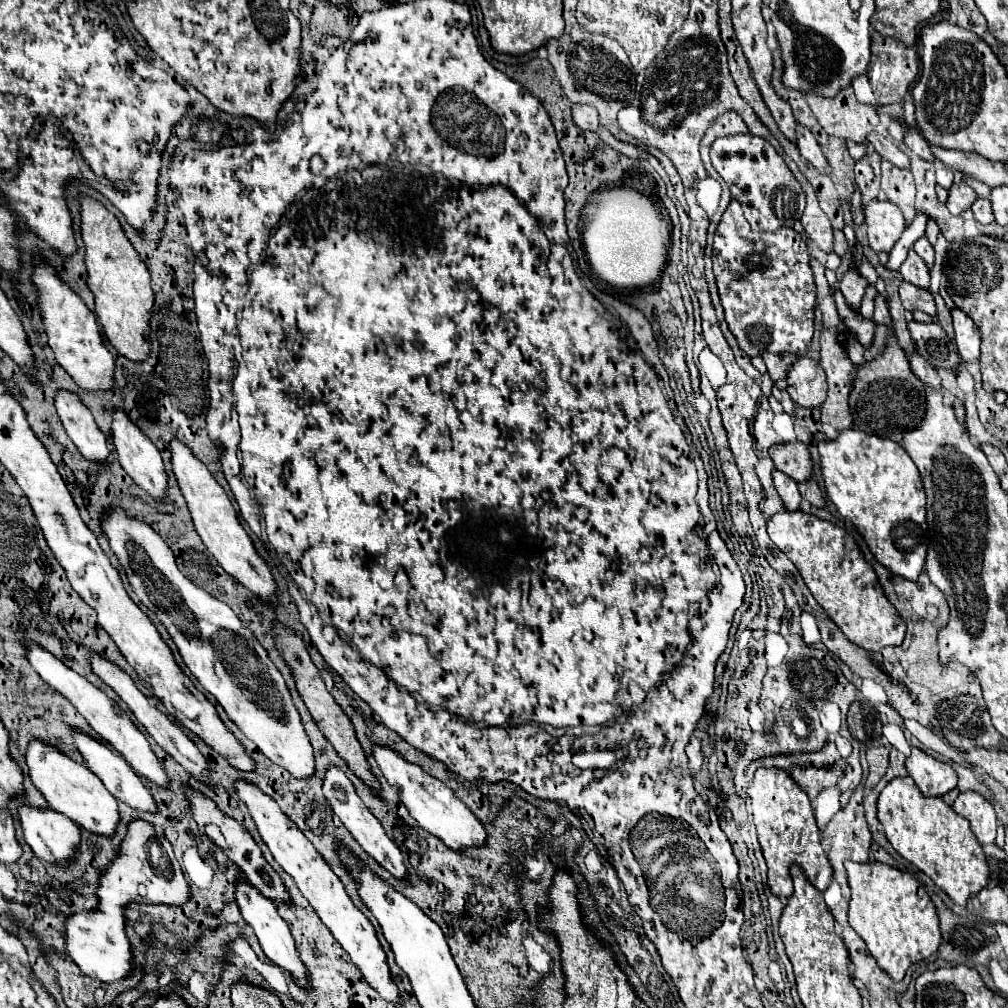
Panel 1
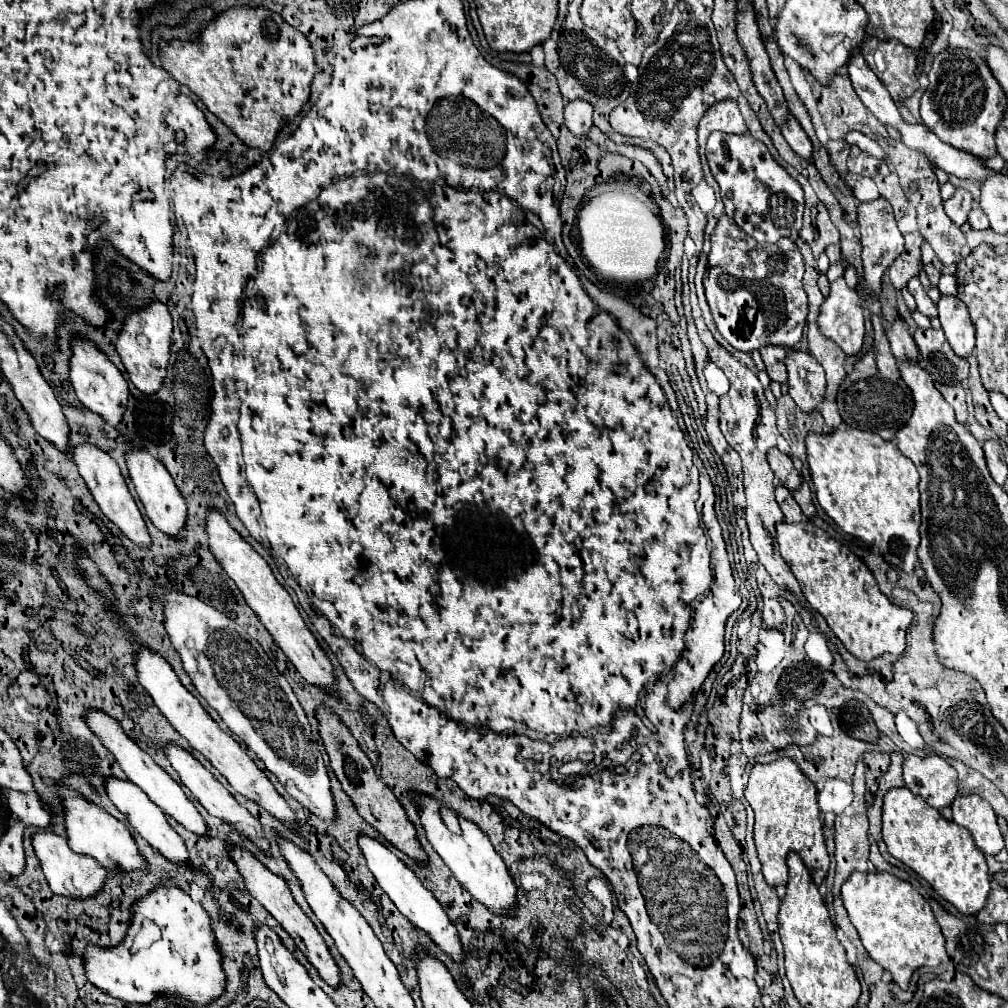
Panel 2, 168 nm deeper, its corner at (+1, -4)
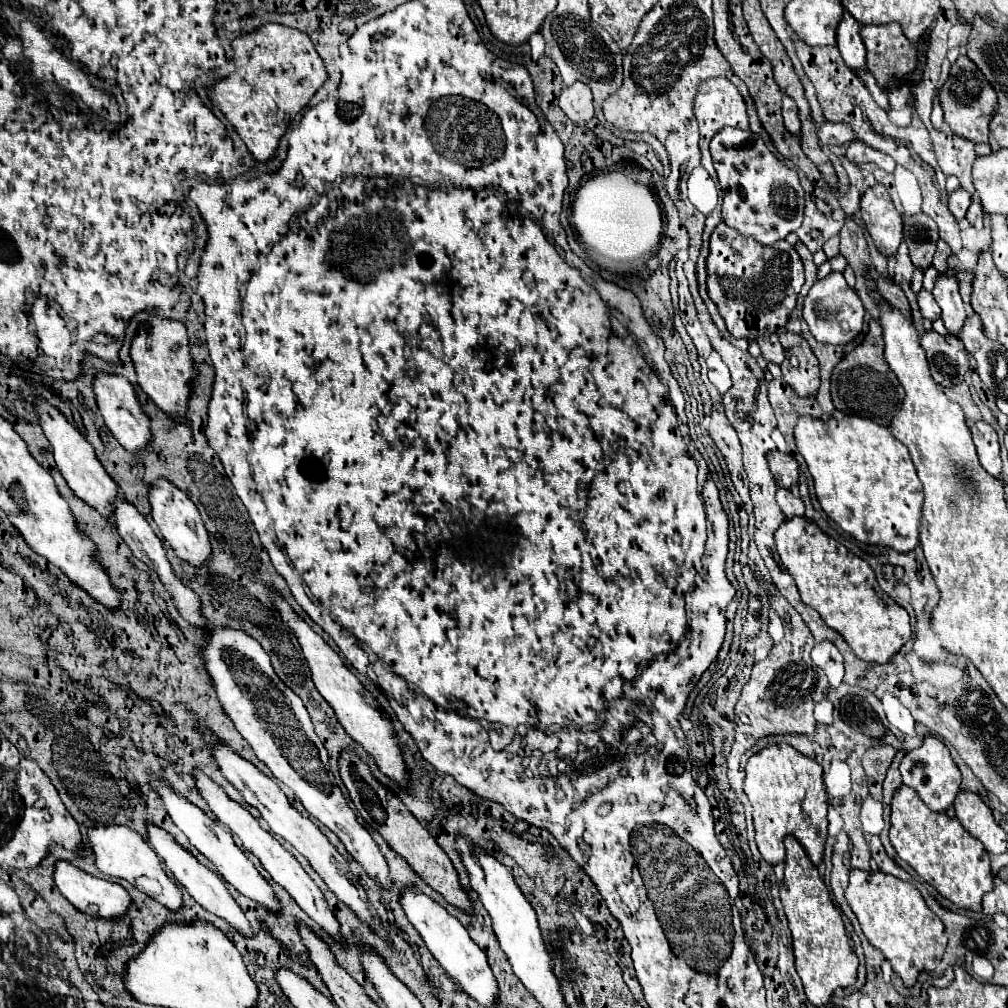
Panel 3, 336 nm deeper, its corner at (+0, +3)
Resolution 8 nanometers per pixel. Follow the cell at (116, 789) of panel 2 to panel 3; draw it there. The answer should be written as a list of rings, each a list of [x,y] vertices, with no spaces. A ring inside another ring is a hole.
[[[148,825],[148,837],[150,837],[150,845],[152,845],[152,849],[156,851],[156,855],[158,855],[158,857],[164,861],[164,865],[172,871],[174,879],[188,889],[188,893],[194,897],[196,903],[200,903],[206,911],[210,911],[210,913],[218,915],[220,919],[224,919],[226,923],[230,923],[230,927],[236,929],[240,935],[244,935],[244,937],[252,937],[252,935],[254,935],[252,929],[250,929],[248,919],[246,919],[244,913],[242,913],[242,909],[240,909],[238,903],[232,899],[232,895],[228,893],[224,881],[222,881],[214,871],[210,871],[208,867],[204,867],[202,863],[198,863],[198,859],[196,859],[192,853],[188,853],[186,849],[182,849],[180,845],[176,845],[176,841],[174,841],[168,833],[162,833],[162,829],[158,829],[158,827],[154,827],[154,825]]]

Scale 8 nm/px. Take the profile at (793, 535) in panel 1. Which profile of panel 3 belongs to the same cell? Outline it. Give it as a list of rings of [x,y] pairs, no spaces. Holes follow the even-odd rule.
[[[806,517],[788,519],[778,527],[774,539],[778,555],[794,577],[802,601],[816,609],[822,621],[844,637],[858,659],[880,665],[888,663],[910,639],[908,613],[882,593],[872,567],[822,533],[814,521]]]

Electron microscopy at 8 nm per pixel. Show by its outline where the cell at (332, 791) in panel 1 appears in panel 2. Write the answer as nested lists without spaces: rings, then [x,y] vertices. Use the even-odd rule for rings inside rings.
[[[359,834],[357,836],[357,844],[367,860],[367,868],[373,872],[373,876],[377,878],[379,886],[387,892],[387,896],[395,902],[395,906],[399,908],[399,912],[403,916],[407,916],[415,926],[423,928],[425,932],[429,932],[429,936],[441,946],[443,952],[447,952],[455,962],[461,962],[461,942],[457,936],[455,926],[449,922],[443,906],[435,900],[435,896],[419,882],[419,878],[413,874],[413,870],[409,870],[405,866],[403,860],[399,860],[387,846],[383,846],[379,840],[367,836],[367,834]]]

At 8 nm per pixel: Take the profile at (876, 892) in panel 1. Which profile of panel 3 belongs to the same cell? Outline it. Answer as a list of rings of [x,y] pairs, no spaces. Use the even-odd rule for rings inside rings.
[[[850,871],[846,901],[856,913],[866,939],[884,953],[906,987],[912,987],[922,971],[934,971],[946,947],[942,921],[928,909],[918,889],[882,871]]]

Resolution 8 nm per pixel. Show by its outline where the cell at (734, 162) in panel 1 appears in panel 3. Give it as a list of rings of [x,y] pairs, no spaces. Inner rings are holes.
[[[722,129],[710,143],[710,153],[724,193],[722,217],[728,227],[758,239],[762,245],[772,245],[802,225],[804,191],[798,173],[778,161],[760,135],[742,129]]]

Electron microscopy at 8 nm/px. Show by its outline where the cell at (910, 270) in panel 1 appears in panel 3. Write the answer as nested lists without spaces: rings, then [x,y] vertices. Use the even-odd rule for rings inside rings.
[[[922,289],[922,291],[918,293],[918,305],[920,305],[920,311],[922,311],[922,315],[924,315],[926,319],[936,321],[936,319],[940,317],[938,303],[934,301],[934,297],[932,297],[932,293],[930,293],[930,291]]]

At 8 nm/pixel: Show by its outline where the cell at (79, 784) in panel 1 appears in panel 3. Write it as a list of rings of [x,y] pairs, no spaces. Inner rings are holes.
[[[108,825],[108,827],[90,829],[88,837],[96,853],[96,867],[104,873],[104,877],[108,879],[118,877],[118,879],[128,881],[130,885],[134,885],[136,889],[140,889],[142,893],[146,893],[160,905],[166,905],[166,909],[170,909],[172,913],[182,909],[184,901],[182,901],[180,887],[166,875],[154,849],[136,831],[122,825]]]

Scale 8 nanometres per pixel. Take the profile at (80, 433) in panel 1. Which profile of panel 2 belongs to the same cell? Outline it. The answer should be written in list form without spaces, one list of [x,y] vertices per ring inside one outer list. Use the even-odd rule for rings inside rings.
[[[79,444],[75,446],[75,464],[79,468],[79,474],[83,476],[85,484],[89,486],[95,502],[99,504],[101,512],[127,536],[131,538],[137,546],[149,546],[151,538],[149,538],[149,532],[147,532],[147,526],[143,522],[143,516],[133,500],[133,496],[129,494],[129,488],[125,484],[125,478],[117,466],[117,462],[105,454],[101,448],[93,446],[93,444]]]

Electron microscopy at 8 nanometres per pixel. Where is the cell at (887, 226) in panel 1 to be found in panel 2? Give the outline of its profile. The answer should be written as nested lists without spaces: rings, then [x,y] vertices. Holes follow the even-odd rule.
[[[877,198],[873,202],[859,204],[857,208],[857,222],[861,228],[861,244],[863,244],[863,278],[857,284],[857,294],[863,302],[879,300],[881,294],[881,276],[887,266],[903,252],[903,234],[897,228],[897,222],[893,218],[891,204],[885,198]]]

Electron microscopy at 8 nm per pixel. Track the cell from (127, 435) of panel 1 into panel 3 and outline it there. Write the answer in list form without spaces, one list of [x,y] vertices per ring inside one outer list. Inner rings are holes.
[[[158,481],[154,489],[150,489],[150,503],[152,503],[152,519],[158,525],[166,543],[174,549],[174,553],[194,567],[204,567],[212,557],[210,535],[200,519],[196,505],[182,493],[178,487],[170,485],[170,481]]]

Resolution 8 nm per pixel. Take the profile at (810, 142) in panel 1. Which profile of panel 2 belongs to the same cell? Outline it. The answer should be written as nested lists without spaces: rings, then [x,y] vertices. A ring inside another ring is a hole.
[[[791,116],[787,124],[781,126],[781,132],[785,136],[785,140],[789,142],[789,146],[805,160],[811,162],[811,154],[813,154],[813,148],[811,148],[811,140],[807,138],[805,130],[801,128],[801,124]]]

